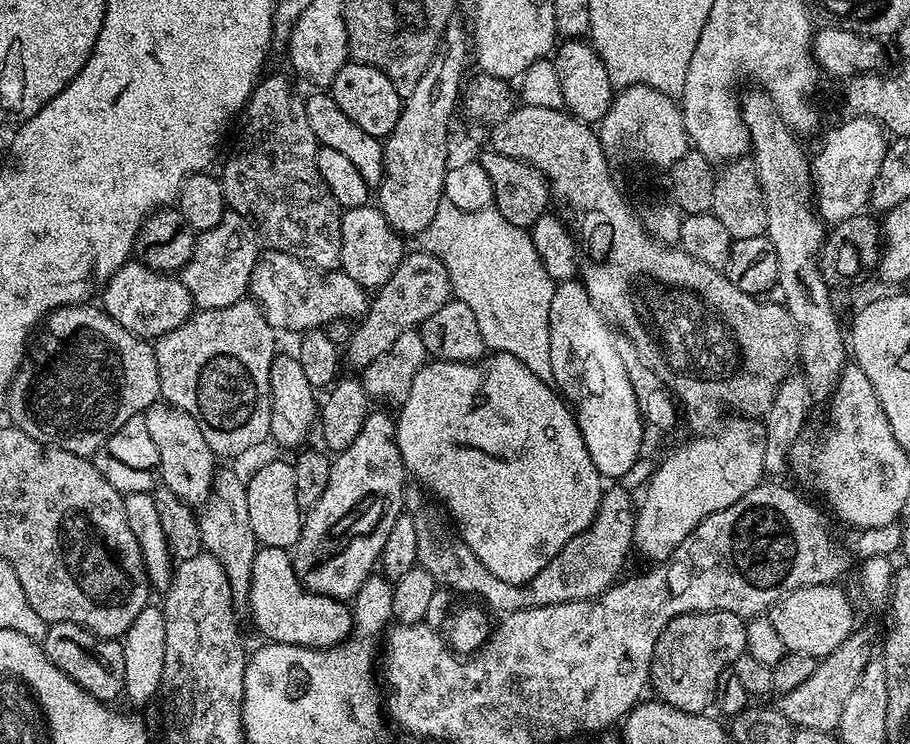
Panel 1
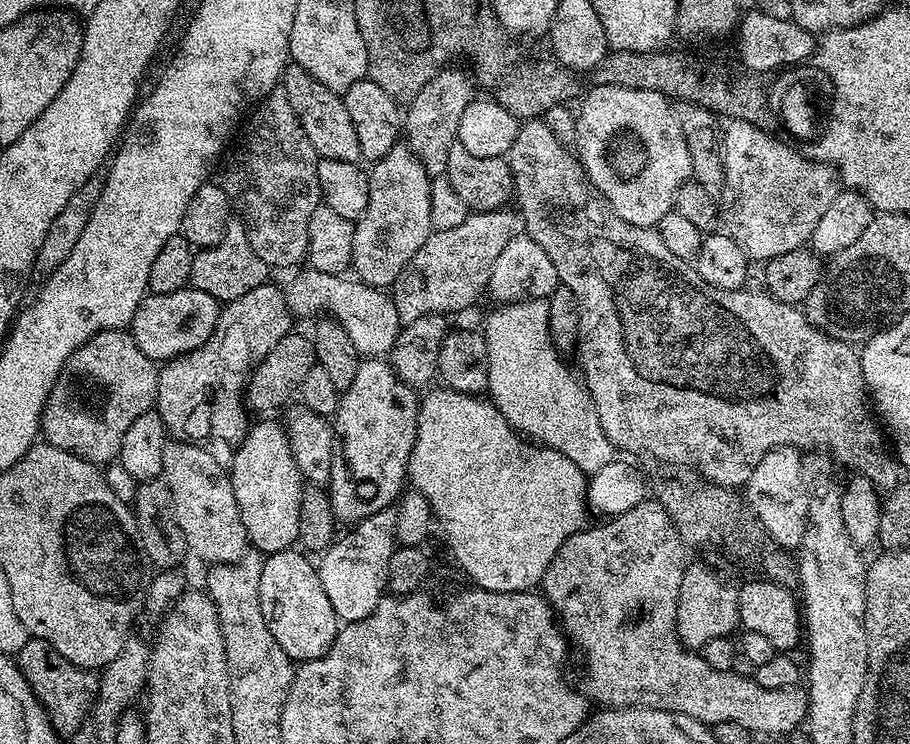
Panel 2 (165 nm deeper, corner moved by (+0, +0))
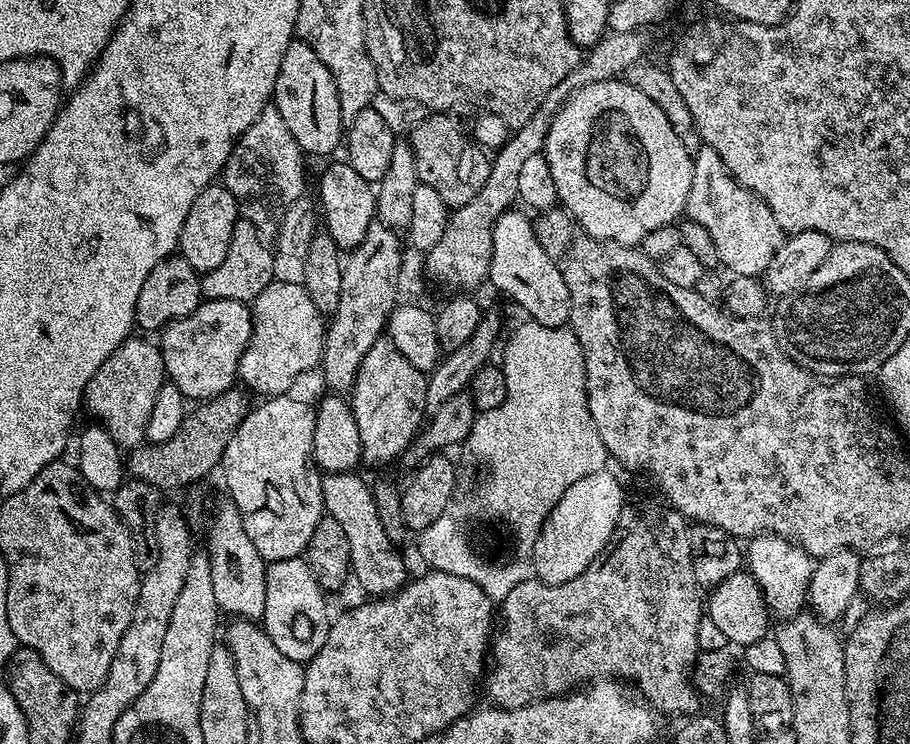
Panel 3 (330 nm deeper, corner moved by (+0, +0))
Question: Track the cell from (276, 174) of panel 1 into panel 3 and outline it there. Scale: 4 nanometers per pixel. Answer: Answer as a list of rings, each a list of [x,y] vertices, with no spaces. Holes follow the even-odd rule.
[[[275,103],[265,104],[262,114],[250,122],[250,126],[240,135],[232,153],[226,163],[222,173],[222,183],[224,187],[234,194],[237,213],[243,219],[254,222],[254,226],[260,231],[260,235],[265,238],[275,237],[276,232],[280,229],[280,219],[286,214],[286,210],[300,196],[305,195],[304,189],[304,160],[306,153],[294,142],[294,134],[290,134],[290,129],[282,119],[282,114],[278,114]]]

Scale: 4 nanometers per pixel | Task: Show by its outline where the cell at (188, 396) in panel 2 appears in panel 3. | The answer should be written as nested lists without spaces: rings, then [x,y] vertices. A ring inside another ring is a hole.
[[[273,279],[262,294],[258,294],[256,300],[251,301],[252,309],[252,337],[246,346],[246,350],[240,359],[240,371],[238,373],[241,381],[245,380],[256,392],[261,392],[261,397],[271,398],[283,396],[293,391],[296,379],[303,372],[308,372],[312,367],[321,363],[324,354],[324,333],[326,331],[325,317],[310,302],[310,294],[306,294],[303,283],[292,280]]]

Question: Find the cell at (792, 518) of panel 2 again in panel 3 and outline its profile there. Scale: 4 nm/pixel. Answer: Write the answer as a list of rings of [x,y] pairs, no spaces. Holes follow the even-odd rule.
[[[761,532],[760,535],[751,537],[746,544],[746,568],[751,572],[752,577],[758,582],[758,586],[764,595],[764,601],[769,613],[773,617],[777,616],[777,621],[783,622],[792,616],[797,616],[803,611],[808,599],[808,589],[812,587],[812,569],[814,567],[813,557],[808,555],[806,550],[802,550],[785,536],[777,536],[775,532]]]

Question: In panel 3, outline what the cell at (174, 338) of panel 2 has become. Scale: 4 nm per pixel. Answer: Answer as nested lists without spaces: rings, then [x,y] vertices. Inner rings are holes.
[[[204,300],[186,318],[170,322],[159,333],[167,379],[178,386],[185,401],[212,400],[237,383],[240,359],[251,337],[252,309],[245,301]]]

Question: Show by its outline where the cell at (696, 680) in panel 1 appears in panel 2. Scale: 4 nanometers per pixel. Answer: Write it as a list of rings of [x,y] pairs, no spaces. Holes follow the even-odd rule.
[[[689,563],[684,569],[682,586],[678,594],[678,603],[676,604],[676,633],[684,643],[685,648],[689,650],[702,650],[712,638],[722,638],[723,636],[732,636],[735,628],[741,627],[740,615],[738,614],[738,588],[734,583],[727,584],[718,573],[712,568],[707,568],[704,564]]]

